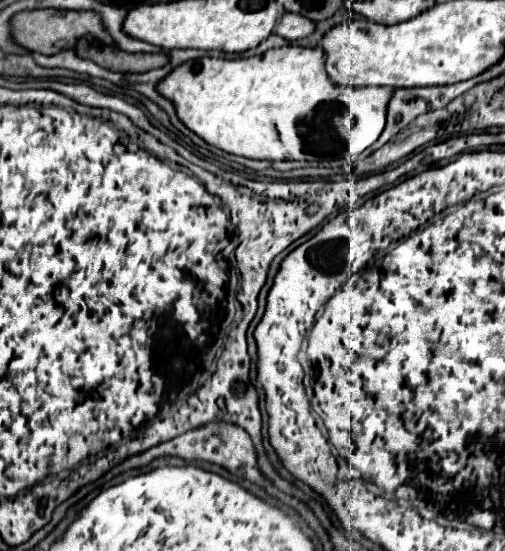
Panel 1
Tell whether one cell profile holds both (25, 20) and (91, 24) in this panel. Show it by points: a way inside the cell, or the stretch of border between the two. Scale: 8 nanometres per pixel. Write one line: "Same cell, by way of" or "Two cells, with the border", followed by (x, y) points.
Same cell, by way of (57, 21)

